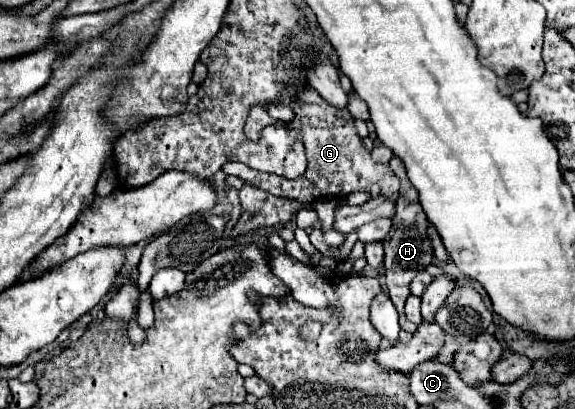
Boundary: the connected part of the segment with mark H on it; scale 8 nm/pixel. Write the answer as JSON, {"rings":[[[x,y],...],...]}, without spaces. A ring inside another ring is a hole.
{"rings":[[[394,155],[389,164],[400,180],[400,190],[398,201],[396,201],[396,215],[392,217],[392,231],[384,239],[384,251],[386,251],[386,255],[384,255],[386,287],[388,287],[388,295],[390,295],[392,303],[396,305],[396,309],[400,313],[400,327],[404,331],[408,331],[408,333],[414,333],[418,327],[406,319],[406,315],[404,315],[404,301],[410,295],[410,287],[408,287],[410,281],[416,277],[416,273],[426,271],[426,267],[432,261],[432,245],[430,245],[432,241],[428,239],[428,233],[426,233],[426,227],[428,227],[426,213],[422,211],[418,193],[410,183],[402,161]]]}

